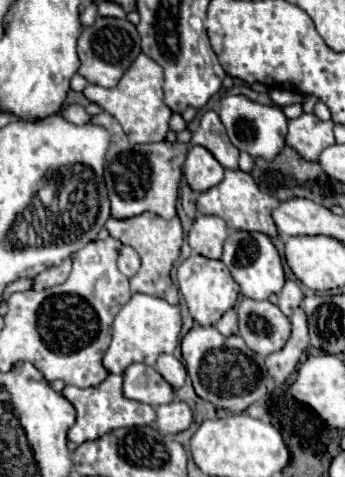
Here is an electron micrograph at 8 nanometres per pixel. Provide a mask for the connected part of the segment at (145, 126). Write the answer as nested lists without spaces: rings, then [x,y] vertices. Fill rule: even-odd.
[[[140,54],[132,62],[132,66],[126,70],[126,74],[120,78],[116,88],[108,90],[108,88],[90,84],[84,88],[84,96],[90,102],[96,102],[106,112],[110,112],[120,122],[130,144],[162,142],[166,138],[168,120],[172,116],[172,110],[162,102],[162,96],[164,96],[162,80],[164,80],[164,74],[162,74],[160,66],[156,62],[152,62],[152,58],[148,58],[146,54]]]

